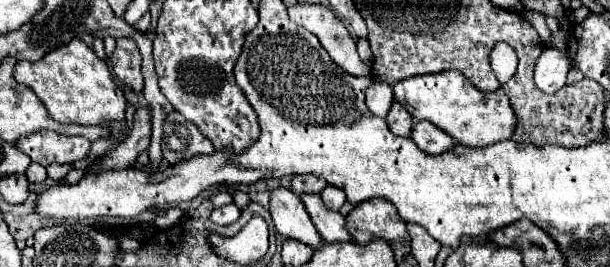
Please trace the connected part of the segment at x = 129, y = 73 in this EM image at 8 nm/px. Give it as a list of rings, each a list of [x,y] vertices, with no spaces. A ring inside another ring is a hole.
[[[129,37],[117,39],[117,47],[111,55],[113,59],[113,71],[119,77],[121,83],[131,87],[135,93],[141,93],[143,89],[143,77],[141,77],[141,53],[135,41]]]

